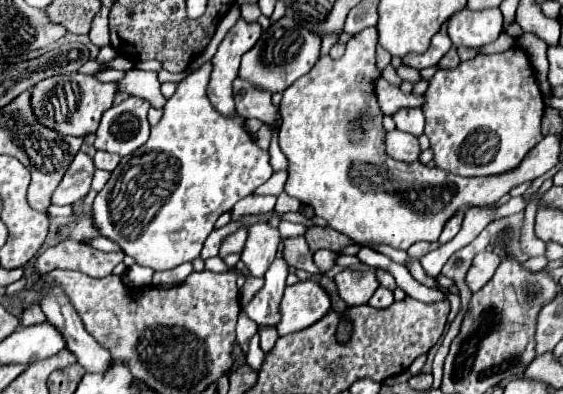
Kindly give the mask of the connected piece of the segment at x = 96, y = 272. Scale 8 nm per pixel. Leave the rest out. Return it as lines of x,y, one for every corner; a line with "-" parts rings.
63,241
45,253
41,253
35,259
35,267
43,273
53,271
53,269
75,269
81,271
89,277
107,277
111,275
113,267
123,261
121,251
97,251
87,243
75,243
75,241

